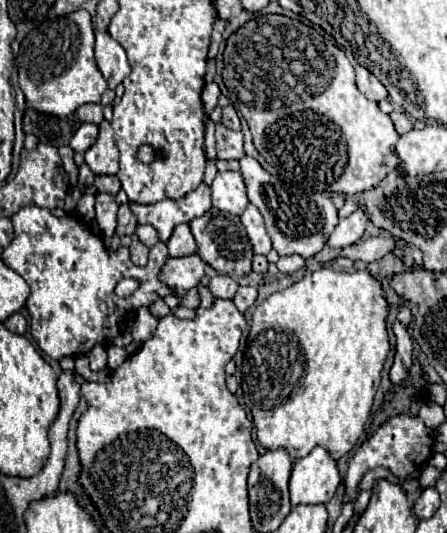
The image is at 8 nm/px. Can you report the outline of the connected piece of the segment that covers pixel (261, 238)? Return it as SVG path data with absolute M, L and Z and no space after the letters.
M250 204L240 218L242 218L246 234L250 238L254 254L264 254L266 256L272 250L272 242L270 242L270 236L266 232L266 228L264 228L264 220L262 220L262 214L258 212L258 208Z

